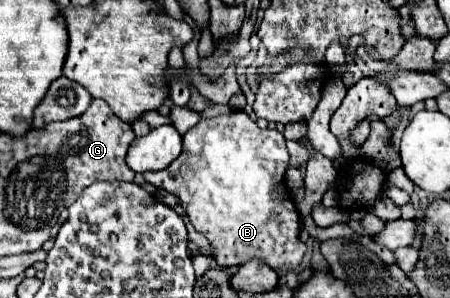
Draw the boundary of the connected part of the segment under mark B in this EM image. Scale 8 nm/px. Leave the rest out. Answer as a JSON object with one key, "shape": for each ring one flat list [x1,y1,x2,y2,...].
{"shape":[[233,111,229,115,217,115,217,117,211,117,211,119,201,119,193,129,189,129,183,137,183,151,181,155,163,171,157,171,157,173,145,173,145,181,159,187,159,189,165,189,167,193,173,193,177,199,179,199,179,205,185,209,191,225,195,227,195,231,203,233,211,247,215,249,215,261,221,265,221,267,231,267,231,265,241,265,249,259,259,259,263,261,265,265,269,265,273,271,277,271,279,277,283,277,287,271,293,271,301,259,303,259,303,253,305,253,305,243,301,241,299,233,301,233,301,219,299,219,299,213,297,213,297,207,295,207,295,201,293,197,289,197,289,191,283,183,285,179,285,171,287,171,287,165,289,165,289,153,287,153,287,147,285,147,285,137,277,131,277,129,259,129,259,125,245,113,245,111]]}

